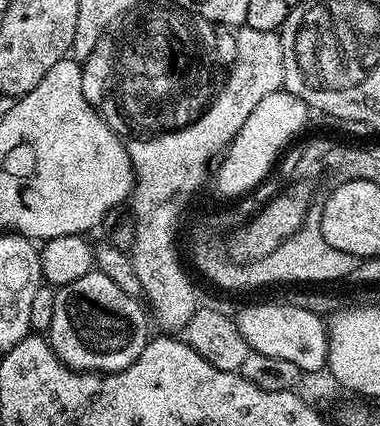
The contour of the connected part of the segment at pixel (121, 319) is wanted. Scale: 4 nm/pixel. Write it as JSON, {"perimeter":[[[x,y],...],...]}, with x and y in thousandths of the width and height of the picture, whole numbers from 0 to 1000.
{"perimeter":[[[245,634],[195,662],[161,667],[145,678],[145,690],[142,746],[126,768],[121,796],[153,843],[179,864],[200,873],[266,878],[324,873],[389,810],[392,744],[371,707],[326,688],[311,662],[279,653],[274,638]]]}

